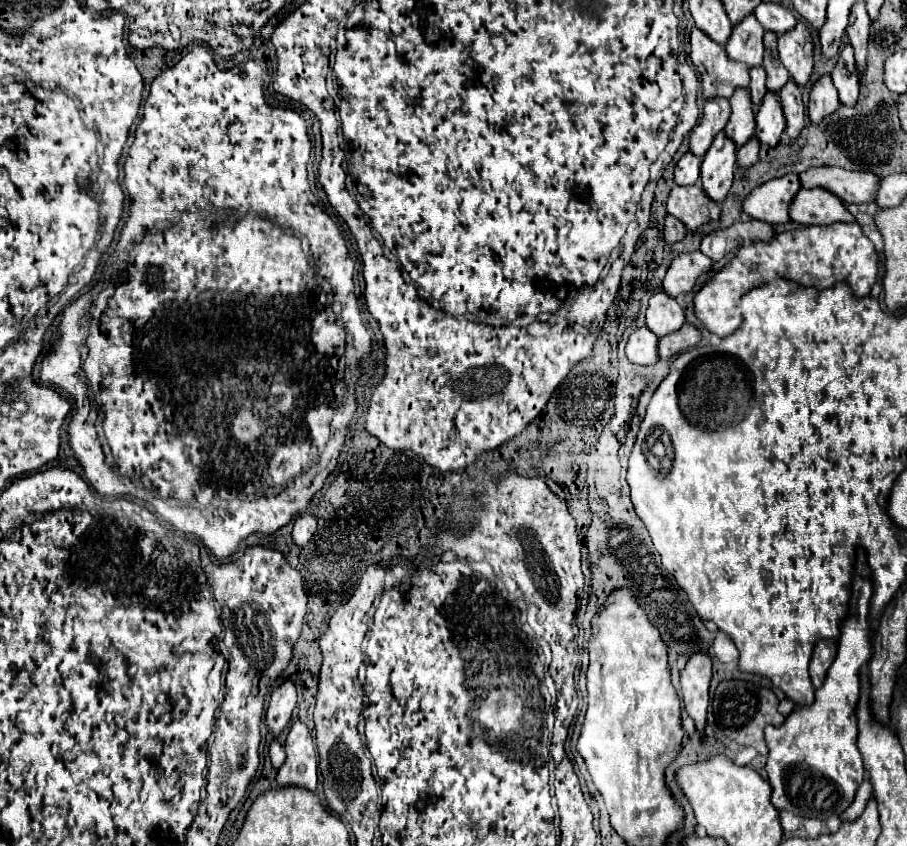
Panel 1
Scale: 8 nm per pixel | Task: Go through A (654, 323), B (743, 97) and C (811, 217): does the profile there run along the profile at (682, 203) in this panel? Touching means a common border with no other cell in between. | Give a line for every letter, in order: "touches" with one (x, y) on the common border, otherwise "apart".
A: apart
B: apart
C: apart

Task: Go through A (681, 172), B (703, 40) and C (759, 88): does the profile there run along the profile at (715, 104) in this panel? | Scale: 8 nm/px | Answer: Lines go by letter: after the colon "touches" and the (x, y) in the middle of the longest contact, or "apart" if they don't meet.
A: touches (695, 153)
B: touches (717, 96)
C: apart

